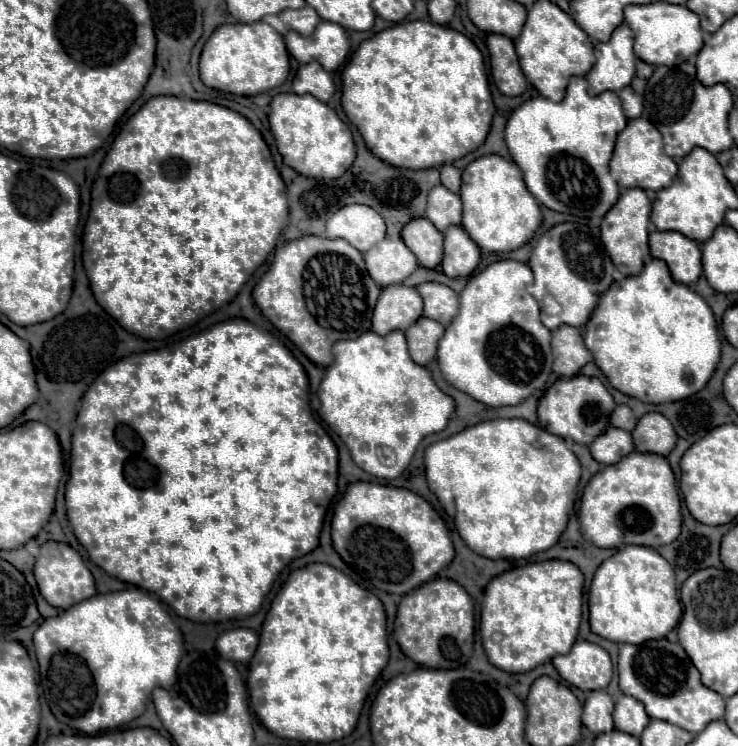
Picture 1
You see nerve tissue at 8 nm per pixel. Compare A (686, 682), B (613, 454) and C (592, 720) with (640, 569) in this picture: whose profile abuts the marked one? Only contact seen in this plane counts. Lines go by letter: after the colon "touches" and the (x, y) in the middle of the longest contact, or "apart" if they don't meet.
A: touches (642, 642)
B: apart
C: apart

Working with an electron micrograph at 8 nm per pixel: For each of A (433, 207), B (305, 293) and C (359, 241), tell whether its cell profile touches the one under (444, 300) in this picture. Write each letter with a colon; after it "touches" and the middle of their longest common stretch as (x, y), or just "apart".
A: apart
B: apart
C: apart

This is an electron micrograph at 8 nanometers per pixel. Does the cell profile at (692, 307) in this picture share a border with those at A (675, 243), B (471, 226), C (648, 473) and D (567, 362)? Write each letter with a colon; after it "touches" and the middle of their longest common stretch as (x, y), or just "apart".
A: touches (670, 271)
B: apart
C: apart
D: touches (585, 345)

